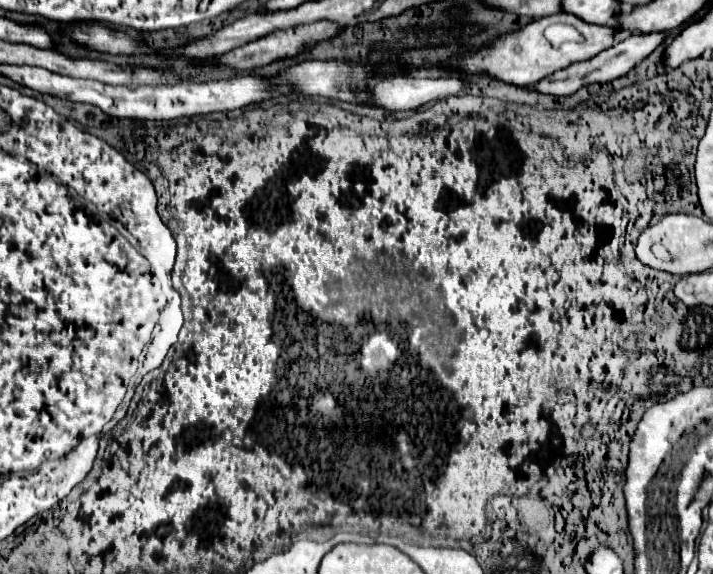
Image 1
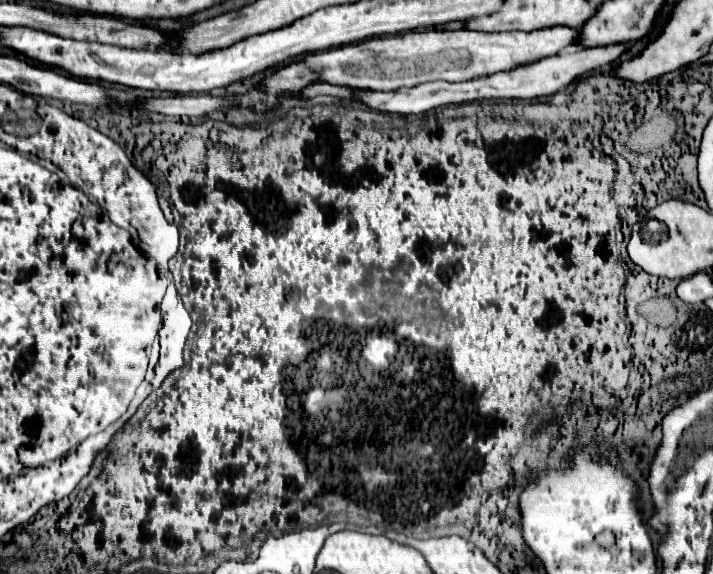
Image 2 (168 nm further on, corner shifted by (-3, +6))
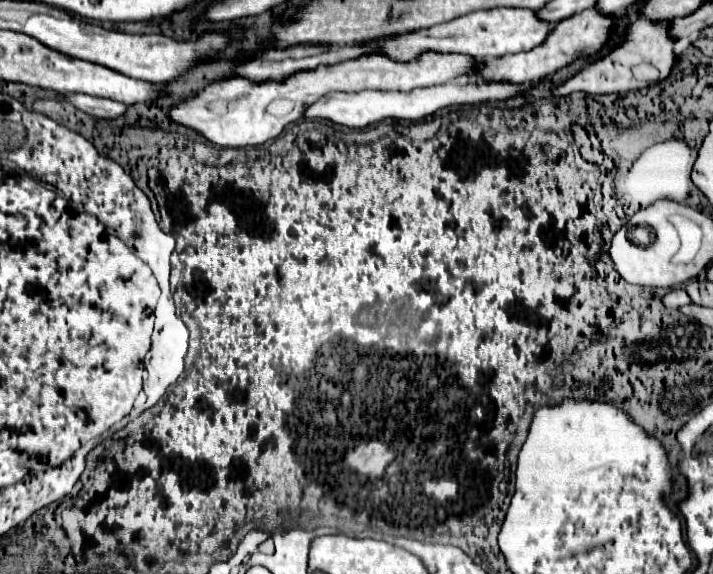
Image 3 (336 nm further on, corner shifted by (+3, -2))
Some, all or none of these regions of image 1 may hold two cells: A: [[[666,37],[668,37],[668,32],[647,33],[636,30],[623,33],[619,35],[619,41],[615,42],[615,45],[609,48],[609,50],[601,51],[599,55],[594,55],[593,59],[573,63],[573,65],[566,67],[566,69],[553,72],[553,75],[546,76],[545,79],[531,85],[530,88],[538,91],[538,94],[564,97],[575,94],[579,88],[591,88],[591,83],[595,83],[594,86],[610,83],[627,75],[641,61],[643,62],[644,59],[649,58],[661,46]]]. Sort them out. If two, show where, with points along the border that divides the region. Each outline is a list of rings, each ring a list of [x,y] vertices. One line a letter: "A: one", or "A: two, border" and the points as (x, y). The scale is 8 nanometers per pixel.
A: one

